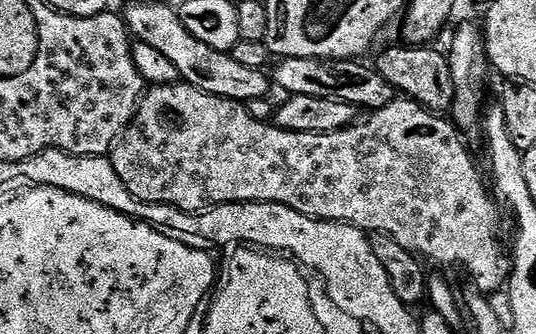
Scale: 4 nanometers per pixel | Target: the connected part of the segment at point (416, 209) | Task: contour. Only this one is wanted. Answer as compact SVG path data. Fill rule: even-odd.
M177 82L174 84L158 84L149 87L140 97L140 104L136 107L136 116L133 117L127 130L116 141L110 153L110 159L118 178L122 178L122 186L130 190L134 200L142 204L164 204L168 208L177 208L179 212L199 214L214 208L221 208L224 204L281 204L290 210L298 210L298 214L306 214L315 220L333 220L339 224L353 224L363 232L385 232L406 250L416 253L429 265L441 264L444 268L461 268L469 276L471 283L479 292L492 294L505 287L510 275L509 265L506 263L506 252L500 249L496 236L492 231L496 228L500 216L496 213L497 201L490 191L489 185L480 177L480 168L474 157L468 153L465 137L452 123L451 119L443 115L430 112L421 104L407 98L391 100L385 108L369 111L365 118L357 119L355 124L342 130L334 130L330 134L298 134L277 128L275 123L263 124L258 118L250 118L247 107L239 100L218 98L214 94L206 94L194 86Z

